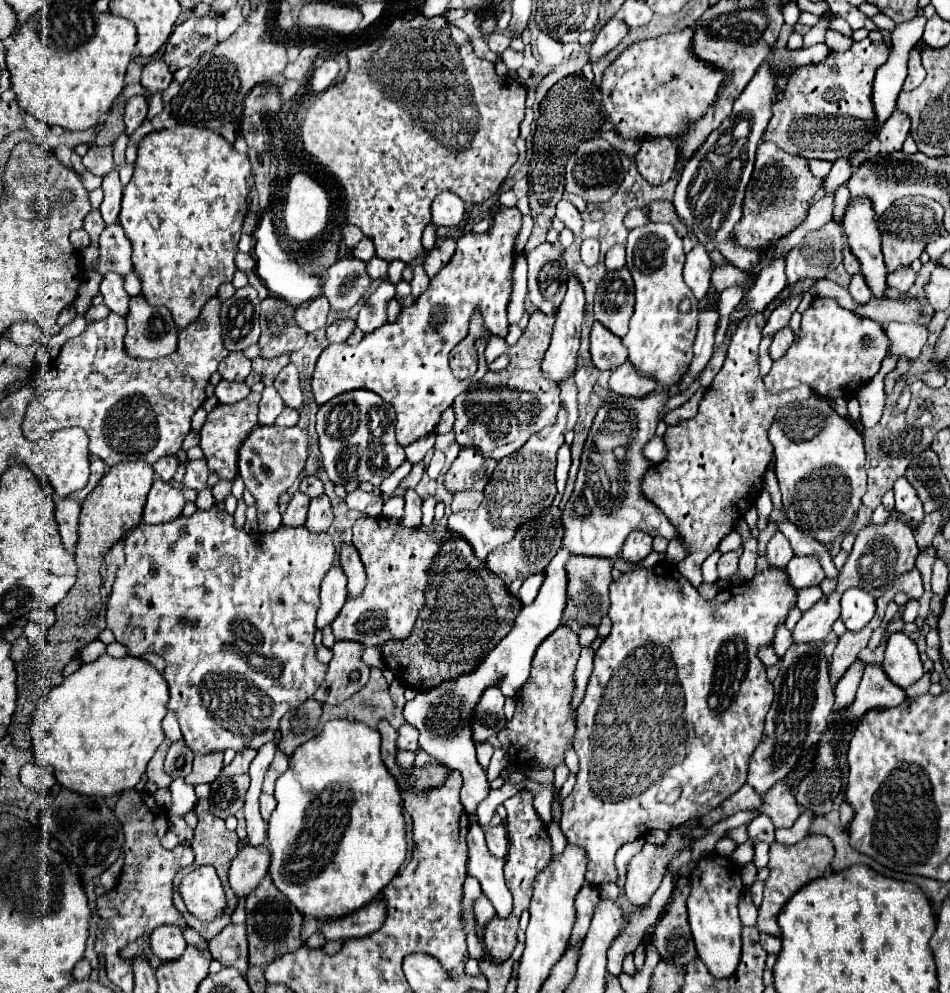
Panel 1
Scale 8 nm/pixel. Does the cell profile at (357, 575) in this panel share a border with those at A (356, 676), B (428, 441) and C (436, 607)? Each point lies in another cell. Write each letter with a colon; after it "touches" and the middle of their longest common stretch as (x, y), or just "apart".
A: apart
B: apart
C: apart

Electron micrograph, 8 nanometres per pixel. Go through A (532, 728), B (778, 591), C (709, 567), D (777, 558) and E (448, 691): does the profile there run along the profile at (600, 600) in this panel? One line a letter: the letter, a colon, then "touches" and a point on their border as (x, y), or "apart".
A: touches (570, 628)
B: touches (608, 598)
C: apart
D: apart
E: touches (567, 589)

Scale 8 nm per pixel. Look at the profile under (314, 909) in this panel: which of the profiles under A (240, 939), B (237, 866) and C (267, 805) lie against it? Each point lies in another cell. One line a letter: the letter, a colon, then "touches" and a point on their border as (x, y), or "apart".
A: apart
B: touches (270, 858)
C: touches (274, 808)

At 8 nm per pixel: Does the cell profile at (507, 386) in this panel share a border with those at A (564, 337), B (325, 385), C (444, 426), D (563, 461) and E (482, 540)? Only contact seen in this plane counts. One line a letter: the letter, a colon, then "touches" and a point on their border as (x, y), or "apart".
A: touches (546, 351)
B: touches (467, 388)
C: touches (453, 417)
D: apart
E: touches (539, 430)

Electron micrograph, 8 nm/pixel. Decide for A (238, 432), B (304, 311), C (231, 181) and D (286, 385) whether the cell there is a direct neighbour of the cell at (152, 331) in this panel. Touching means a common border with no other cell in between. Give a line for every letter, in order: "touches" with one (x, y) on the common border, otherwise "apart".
A: apart
B: apart
C: touches (161, 305)
D: apart

